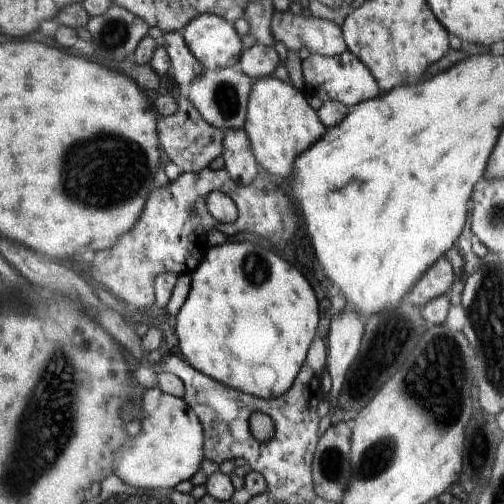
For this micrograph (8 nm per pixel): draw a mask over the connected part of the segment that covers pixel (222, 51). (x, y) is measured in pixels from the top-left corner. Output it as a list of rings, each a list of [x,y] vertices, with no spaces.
[[[201,14],[182,33],[187,47],[204,69],[232,68],[243,52],[233,24],[218,15]]]

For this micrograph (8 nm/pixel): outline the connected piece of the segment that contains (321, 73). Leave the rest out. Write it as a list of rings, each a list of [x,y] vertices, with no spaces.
[[[350,51],[335,57],[311,54],[307,60],[301,62],[301,67],[305,78],[305,93],[320,98],[322,102],[333,100],[354,108],[359,103],[373,100],[382,94],[368,68]]]

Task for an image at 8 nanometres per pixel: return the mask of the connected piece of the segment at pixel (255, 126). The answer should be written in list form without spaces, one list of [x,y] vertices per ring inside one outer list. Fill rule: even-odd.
[[[275,76],[255,80],[243,128],[247,132],[257,163],[269,173],[276,173],[288,180],[293,173],[296,158],[318,142],[327,129],[317,111],[306,101],[306,94]]]

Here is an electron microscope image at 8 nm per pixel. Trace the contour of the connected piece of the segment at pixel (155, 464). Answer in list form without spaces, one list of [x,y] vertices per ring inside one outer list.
[[[160,387],[146,389],[143,394],[144,418],[141,422],[141,430],[136,438],[127,439],[126,446],[120,452],[122,454],[122,462],[118,462],[118,476],[124,478],[124,482],[130,486],[143,489],[163,489],[173,488],[183,480],[191,480],[191,478],[201,468],[201,462],[205,458],[204,433],[201,422],[196,416],[194,410],[186,404],[182,398],[166,394],[160,390]]]

